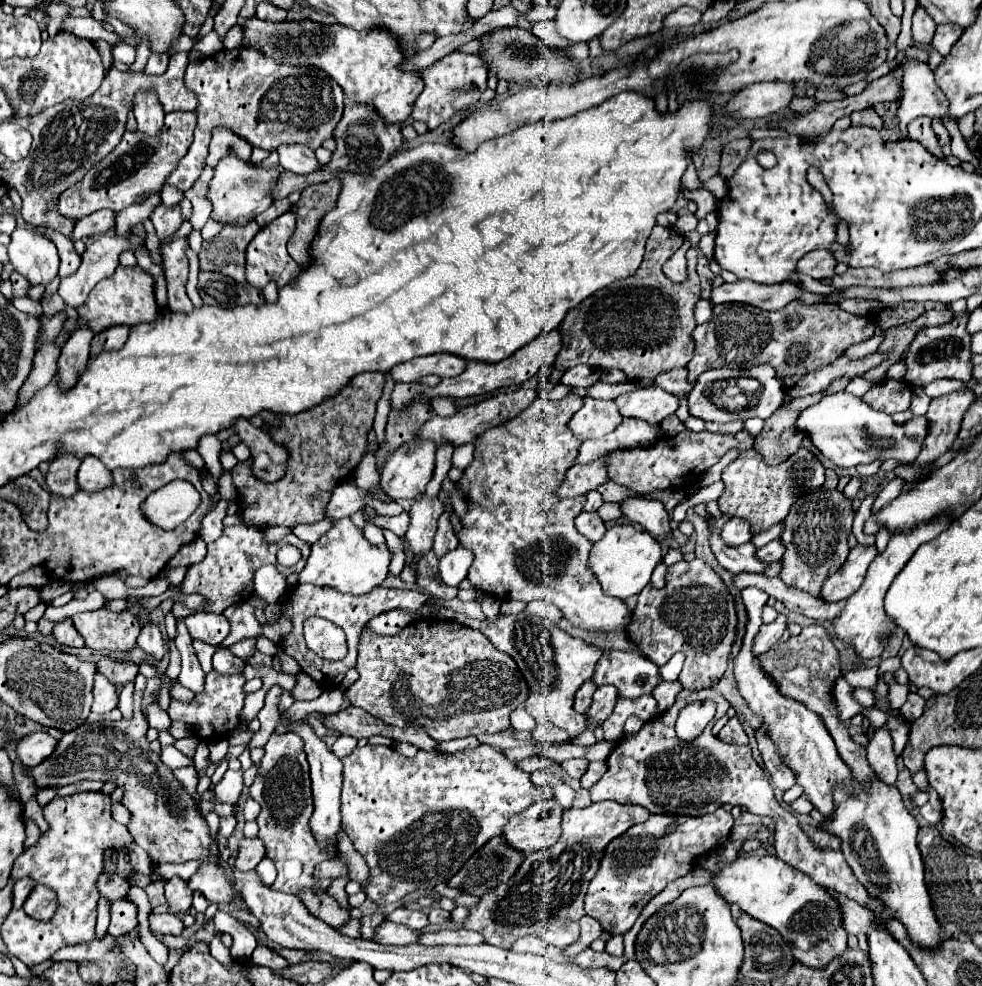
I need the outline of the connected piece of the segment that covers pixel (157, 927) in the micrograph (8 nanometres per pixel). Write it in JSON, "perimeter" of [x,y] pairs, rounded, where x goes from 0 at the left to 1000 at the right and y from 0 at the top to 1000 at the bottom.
{"perimeter":[[[172,925],[152,927],[152,937],[154,937],[156,945],[162,945],[162,947],[182,949],[188,943],[188,937],[184,935],[184,931],[178,927],[172,927]]]}

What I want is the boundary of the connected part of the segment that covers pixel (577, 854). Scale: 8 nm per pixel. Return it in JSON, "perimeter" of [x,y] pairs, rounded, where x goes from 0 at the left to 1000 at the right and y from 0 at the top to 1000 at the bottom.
{"perimeter":[[[614,811],[614,813],[604,813],[598,819],[581,819],[573,824],[573,846],[571,850],[557,862],[553,864],[545,864],[545,866],[537,866],[535,874],[531,876],[531,880],[526,882],[526,886],[514,895],[508,897],[504,903],[500,903],[500,907],[494,907],[488,915],[488,919],[484,923],[480,923],[476,935],[471,939],[463,939],[461,935],[453,935],[451,939],[435,939],[435,943],[449,943],[449,941],[476,941],[476,943],[484,943],[488,947],[492,947],[492,951],[508,961],[520,961],[520,957],[539,947],[539,941],[549,933],[559,933],[559,931],[581,931],[581,933],[590,933],[596,925],[594,925],[594,911],[598,905],[598,897],[600,892],[606,888],[606,882],[610,878],[610,870],[618,858],[618,854],[622,854],[622,850],[634,846],[641,838],[657,834],[661,830],[661,822],[655,817],[647,817],[647,815],[630,815],[626,811]]]}

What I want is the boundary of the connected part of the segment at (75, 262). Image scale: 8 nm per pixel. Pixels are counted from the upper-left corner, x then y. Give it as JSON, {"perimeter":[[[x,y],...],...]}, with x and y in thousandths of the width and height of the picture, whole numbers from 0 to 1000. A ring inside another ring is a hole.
{"perimeter":[[[44,233],[46,239],[52,241],[52,245],[56,245],[58,254],[60,254],[60,260],[62,260],[62,272],[60,272],[60,282],[66,282],[74,276],[78,276],[80,268],[82,268],[82,258],[76,254],[74,249],[74,243],[70,243],[68,239],[60,237],[60,235],[54,235],[54,233]]]}

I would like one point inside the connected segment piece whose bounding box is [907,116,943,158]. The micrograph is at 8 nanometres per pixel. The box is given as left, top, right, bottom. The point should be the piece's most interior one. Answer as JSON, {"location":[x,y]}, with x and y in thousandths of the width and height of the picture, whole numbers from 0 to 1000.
{"location":[937,131]}

